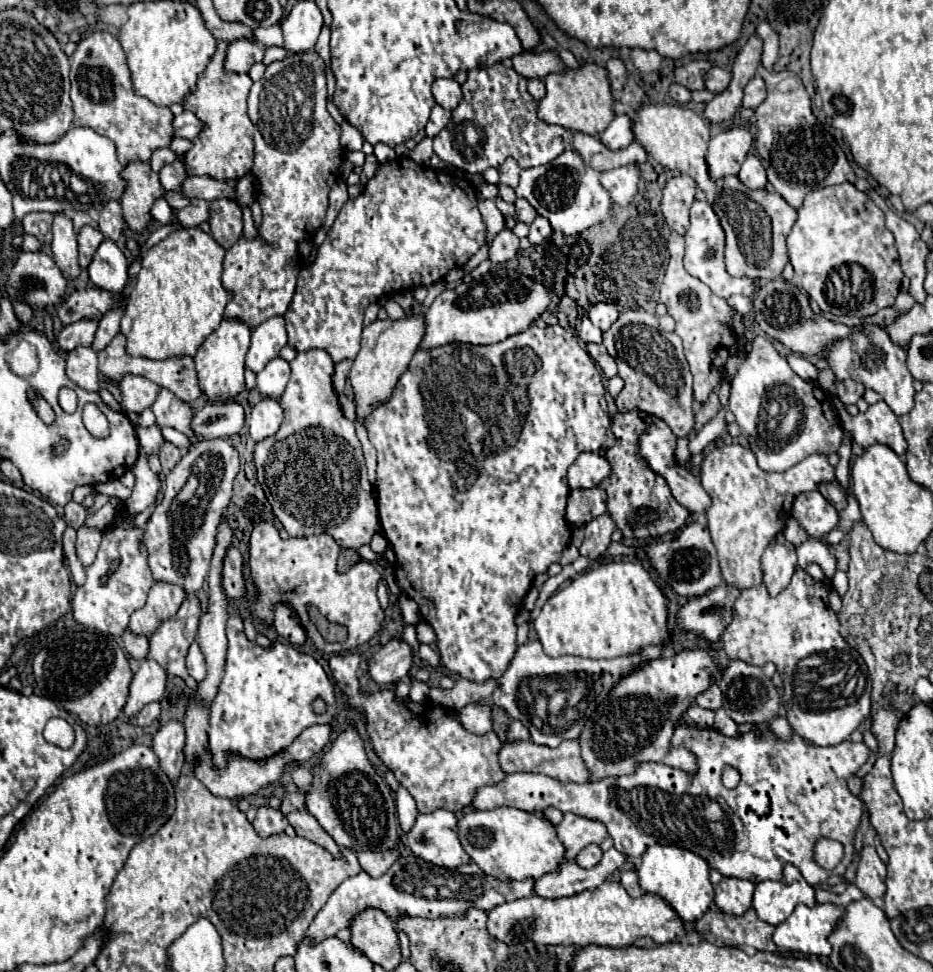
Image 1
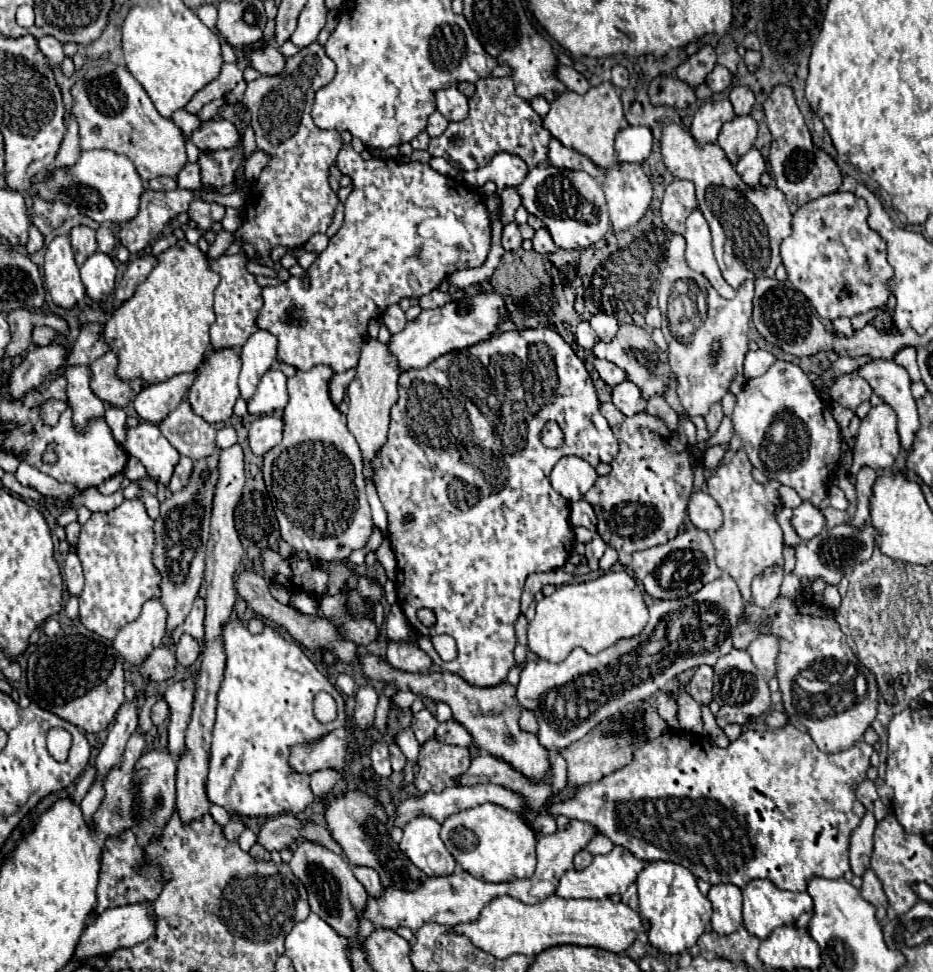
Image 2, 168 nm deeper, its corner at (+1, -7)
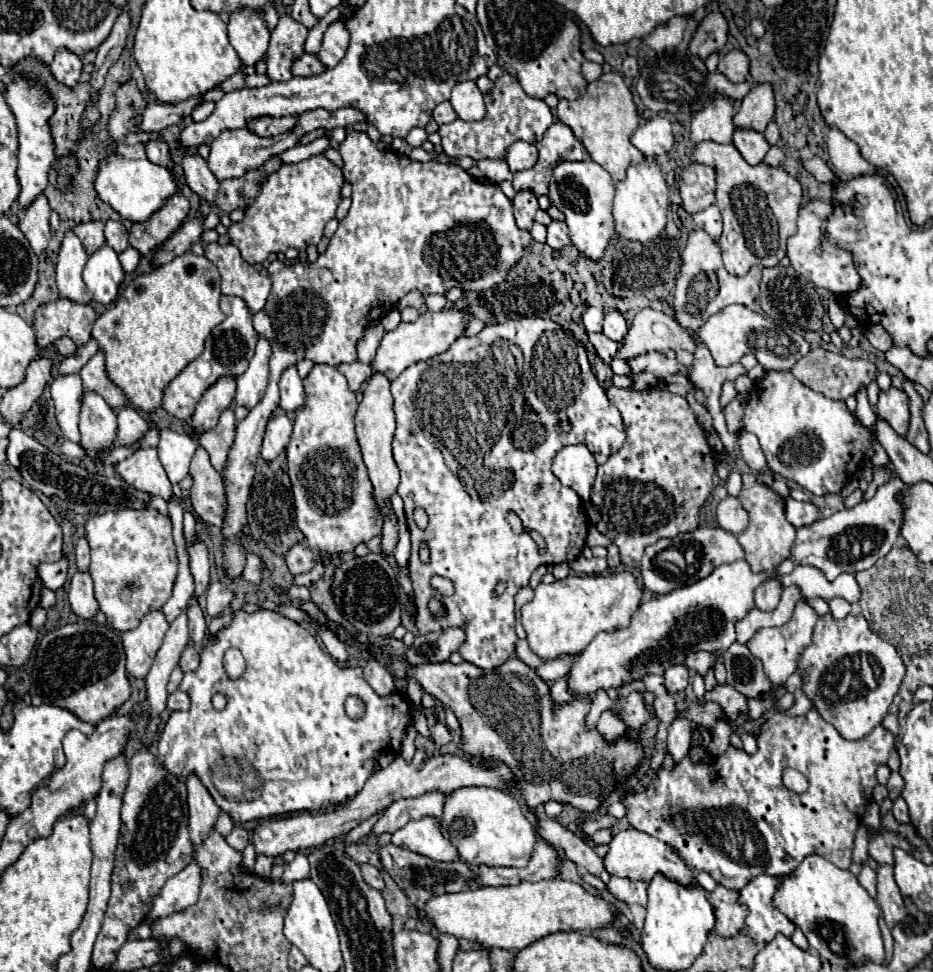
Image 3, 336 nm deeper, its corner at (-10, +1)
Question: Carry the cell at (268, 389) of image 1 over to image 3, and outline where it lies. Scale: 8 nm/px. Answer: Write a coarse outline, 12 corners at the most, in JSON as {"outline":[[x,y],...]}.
{"outline":[[292,366],[280,378],[280,408],[304,406],[304,386]]}

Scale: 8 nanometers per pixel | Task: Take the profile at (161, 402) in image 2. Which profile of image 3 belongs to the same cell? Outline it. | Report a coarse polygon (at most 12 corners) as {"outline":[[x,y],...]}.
{"outline":[[222,294],[226,320],[170,382],[162,408],[190,420],[222,376],[238,378],[258,336],[240,296]]}

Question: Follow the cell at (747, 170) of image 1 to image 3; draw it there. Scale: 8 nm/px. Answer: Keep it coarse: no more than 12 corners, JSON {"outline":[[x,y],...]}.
{"outline":[[734,130],[732,144],[748,164],[760,164],[770,148],[756,130]]}

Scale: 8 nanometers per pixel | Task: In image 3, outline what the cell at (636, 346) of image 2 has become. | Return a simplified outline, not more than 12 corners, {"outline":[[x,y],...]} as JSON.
{"outline":[[588,334],[590,344],[610,364],[620,344],[604,334]]}

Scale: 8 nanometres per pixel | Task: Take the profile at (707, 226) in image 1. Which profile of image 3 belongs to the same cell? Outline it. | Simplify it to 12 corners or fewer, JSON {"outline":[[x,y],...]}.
{"outline":[[718,206],[692,214],[698,228],[714,240],[722,232]]}

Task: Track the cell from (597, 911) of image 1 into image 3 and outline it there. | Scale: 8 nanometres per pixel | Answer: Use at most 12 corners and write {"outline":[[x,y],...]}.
{"outline":[[562,878],[432,896],[432,932],[504,950],[608,926]]}

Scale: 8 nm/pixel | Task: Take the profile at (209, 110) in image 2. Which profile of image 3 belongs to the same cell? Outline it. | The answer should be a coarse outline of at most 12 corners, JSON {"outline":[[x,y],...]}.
{"outline":[[202,102],[192,110],[194,122],[206,120],[212,114],[214,102]]}

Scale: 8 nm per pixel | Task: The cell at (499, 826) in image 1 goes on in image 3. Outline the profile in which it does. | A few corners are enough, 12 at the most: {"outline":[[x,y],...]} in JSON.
{"outline":[[508,792],[446,794],[440,832],[472,868],[520,868],[536,832]]}

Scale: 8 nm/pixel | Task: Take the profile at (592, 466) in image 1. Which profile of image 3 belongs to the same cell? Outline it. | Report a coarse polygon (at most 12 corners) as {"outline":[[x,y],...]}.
{"outline":[[584,444],[564,446],[552,460],[562,486],[590,498],[596,460]]}

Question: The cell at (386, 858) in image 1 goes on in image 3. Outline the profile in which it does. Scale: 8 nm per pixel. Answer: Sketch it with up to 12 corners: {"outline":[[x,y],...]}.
{"outline":[[364,864],[362,878],[368,886],[382,890],[382,880],[378,868]]}

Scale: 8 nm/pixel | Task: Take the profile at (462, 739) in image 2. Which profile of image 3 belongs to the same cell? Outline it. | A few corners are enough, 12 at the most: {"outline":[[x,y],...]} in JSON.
{"outline":[[438,722],[430,728],[430,738],[438,746],[450,742],[450,730]]}

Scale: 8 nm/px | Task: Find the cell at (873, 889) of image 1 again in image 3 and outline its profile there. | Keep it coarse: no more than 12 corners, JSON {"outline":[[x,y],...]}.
{"outline":[[888,864],[878,870],[878,904],[888,928],[908,914]]}

